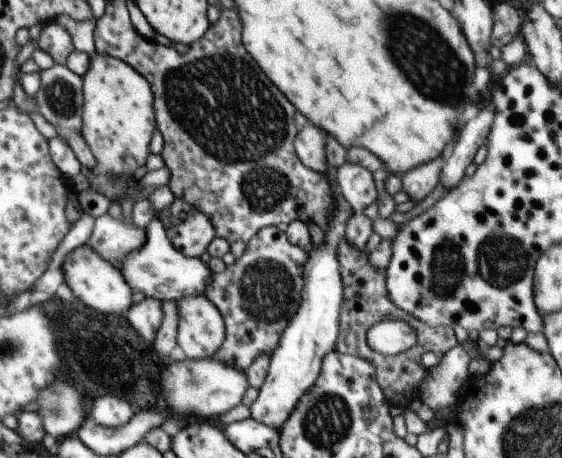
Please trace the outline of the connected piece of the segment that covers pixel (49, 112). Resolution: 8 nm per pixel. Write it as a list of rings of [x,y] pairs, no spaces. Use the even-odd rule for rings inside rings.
[[[55,63],[50,68],[41,71],[42,84],[35,99],[41,115],[57,131],[57,136],[64,137],[74,149],[79,161],[90,171],[98,164],[95,154],[89,147],[85,136],[82,134],[84,112],[84,79],[72,72],[69,67]]]

